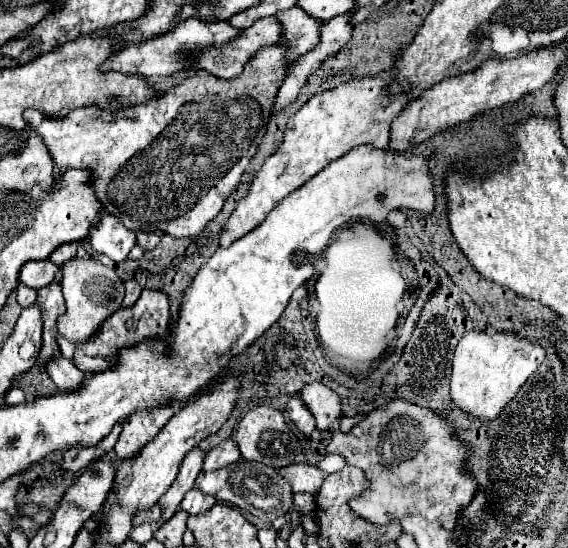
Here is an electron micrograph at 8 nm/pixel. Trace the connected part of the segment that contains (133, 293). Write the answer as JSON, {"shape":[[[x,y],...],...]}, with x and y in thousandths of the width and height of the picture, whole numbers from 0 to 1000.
{"shape":[[[224,511],[224,515],[220,515],[220,544],[217,544],[217,562],[224,562],[224,558],[238,555],[238,551],[241,551],[241,544],[248,540],[248,529],[252,529],[252,526],[248,526],[241,515]]]}

